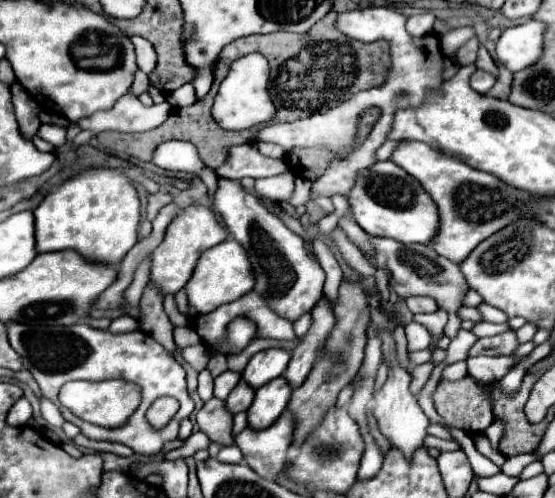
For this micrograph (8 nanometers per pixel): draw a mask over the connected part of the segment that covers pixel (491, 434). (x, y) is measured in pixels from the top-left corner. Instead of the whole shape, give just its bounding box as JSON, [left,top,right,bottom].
[486,419,504,451]

